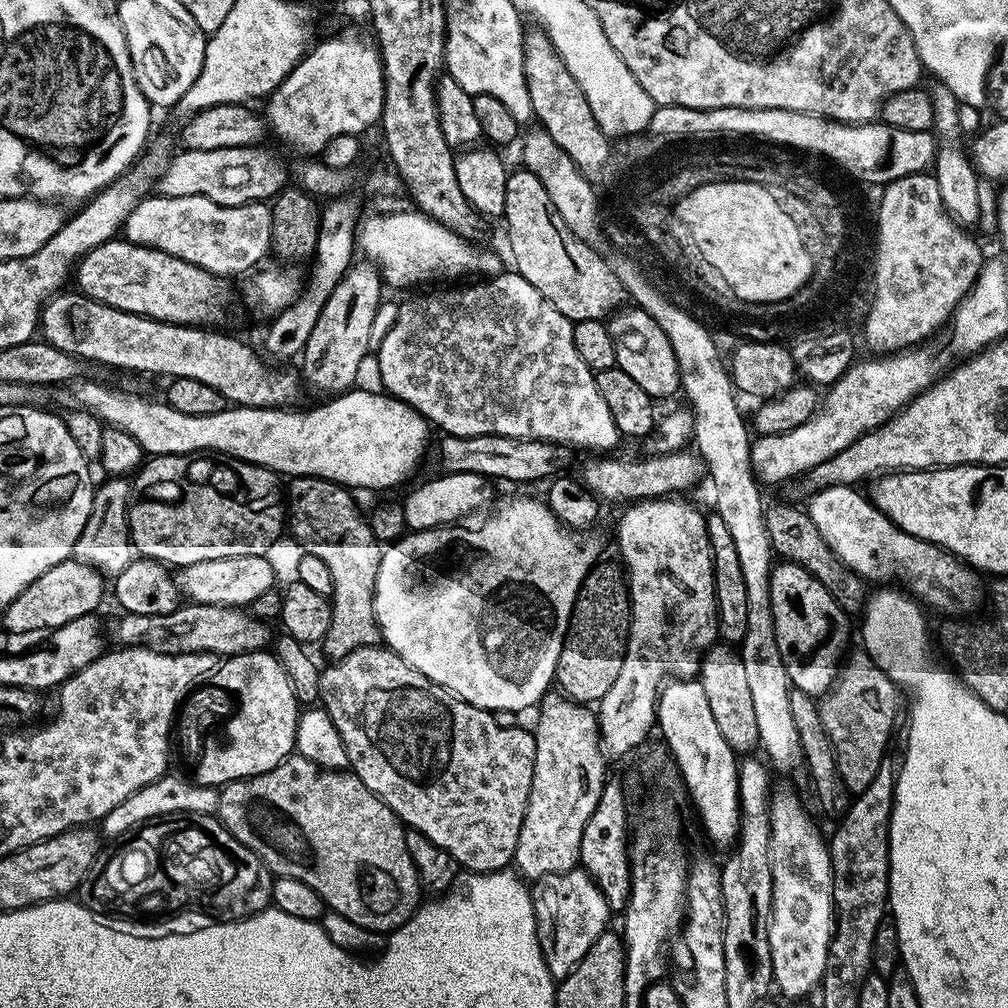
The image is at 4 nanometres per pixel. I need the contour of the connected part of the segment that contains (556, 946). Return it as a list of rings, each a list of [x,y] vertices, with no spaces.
[[[577,866],[557,876],[545,876],[535,881],[532,903],[542,926],[536,933],[540,939],[540,948],[544,952],[544,961],[553,980],[565,980],[575,970],[576,964],[594,946],[597,938],[609,927],[610,909],[602,890],[590,878],[590,874]]]

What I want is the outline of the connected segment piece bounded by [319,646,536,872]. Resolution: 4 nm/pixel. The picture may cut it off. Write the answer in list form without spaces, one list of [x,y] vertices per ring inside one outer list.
[[[373,646],[370,648],[353,648],[350,654],[346,654],[340,660],[331,661],[327,665],[329,668],[324,668],[320,673],[320,696],[319,703],[330,714],[330,718],[334,722],[334,726],[338,730],[338,734],[342,738],[344,743],[344,749],[348,755],[348,764],[351,771],[357,776],[368,789],[381,800],[386,807],[388,807],[396,817],[400,820],[400,823],[418,830],[422,834],[426,834],[426,838],[430,838],[430,842],[434,842],[434,846],[442,846],[442,850],[446,850],[446,854],[450,854],[455,858],[457,865],[461,869],[469,872],[503,872],[515,861],[516,847],[518,846],[518,834],[522,830],[522,818],[526,814],[528,809],[528,799],[530,798],[530,786],[532,785],[532,775],[534,774],[534,758],[536,757],[536,738],[531,731],[528,732],[524,728],[503,728],[499,724],[497,717],[493,713],[488,712],[485,708],[479,708],[473,704],[467,704],[464,700],[461,700],[459,696],[456,696],[453,692],[448,692],[442,686],[435,684],[430,678],[426,678],[422,674],[418,674],[418,670],[411,668],[406,662],[402,662],[402,658],[396,652],[393,652],[391,648],[387,646]]]

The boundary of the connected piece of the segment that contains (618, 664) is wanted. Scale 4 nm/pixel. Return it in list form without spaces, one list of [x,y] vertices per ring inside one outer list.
[[[597,562],[586,574],[568,619],[562,654],[558,654],[555,687],[568,699],[585,706],[595,705],[606,694],[606,690],[614,686],[614,681],[622,671],[622,658],[628,645],[632,602],[628,598],[625,569],[616,564]]]

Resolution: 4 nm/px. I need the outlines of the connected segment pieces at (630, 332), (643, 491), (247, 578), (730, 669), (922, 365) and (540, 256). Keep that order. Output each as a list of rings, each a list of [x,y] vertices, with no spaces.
[[[635,306],[621,307],[607,321],[607,326],[614,338],[616,367],[630,374],[630,378],[634,378],[634,382],[638,382],[638,386],[642,386],[642,390],[646,390],[653,401],[660,402],[681,391],[674,346],[670,346],[670,338],[666,338],[662,326],[658,326],[658,322],[654,322],[654,318],[646,314],[646,310]]]
[[[683,448],[674,452],[655,453],[640,460],[620,460],[611,456],[593,456],[584,461],[577,479],[585,488],[595,494],[597,499],[608,502],[639,502],[645,499],[659,499],[682,494],[706,474],[704,459],[699,453]]]
[[[267,555],[235,556],[185,564],[175,573],[174,584],[181,597],[193,604],[244,608],[266,591],[272,590],[276,584],[276,572],[268,559]]]
[[[723,642],[708,649],[703,657],[698,673],[702,690],[706,690],[706,702],[710,702],[710,711],[722,738],[732,747],[733,752],[743,754],[759,745],[758,718],[754,715],[754,701],[750,695],[750,685],[746,682],[746,669],[742,667],[742,658],[735,647]]]
[[[925,342],[915,348],[905,348],[895,354],[880,354],[876,360],[853,362],[848,369],[823,393],[816,412],[802,426],[794,426],[786,434],[757,435],[752,440],[752,470],[761,485],[780,484],[783,480],[803,477],[814,466],[822,466],[834,454],[846,450],[867,432],[880,428],[892,419],[905,404],[928,391],[941,376],[945,375],[944,356],[932,352],[933,345]]]
[[[509,171],[506,182],[505,210],[502,223],[508,227],[508,248],[512,251],[515,271],[520,273],[538,294],[542,294],[565,316],[573,322],[578,320],[604,320],[611,317],[625,303],[626,293],[622,282],[618,282],[618,274],[614,274],[612,264],[604,261],[595,251],[593,245],[579,240],[566,225],[562,224],[562,214],[554,210],[554,202],[550,202],[550,194],[538,182],[538,178],[530,171]]]

